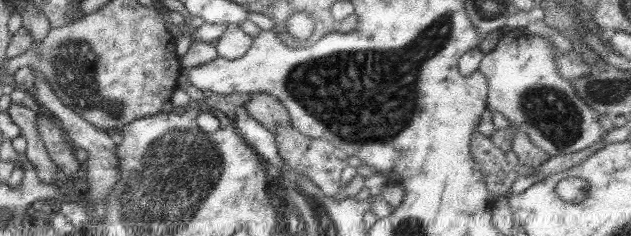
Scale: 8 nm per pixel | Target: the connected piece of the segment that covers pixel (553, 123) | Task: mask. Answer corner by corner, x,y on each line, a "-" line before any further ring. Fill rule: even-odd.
505,31
497,38
492,50
482,54
477,73
486,79
486,108
499,113
511,126
525,132
531,143
548,157
579,151
606,136
601,115
593,111
557,71
552,39
526,31

